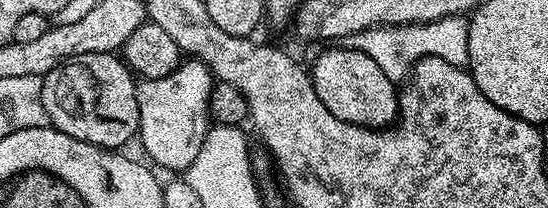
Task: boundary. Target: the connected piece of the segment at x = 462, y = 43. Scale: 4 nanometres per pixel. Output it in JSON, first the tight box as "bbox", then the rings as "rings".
{"bbox":[358,16,468,82],"rings":[[[464,16],[438,18],[429,24],[393,24],[368,28],[359,33],[358,46],[382,69],[382,74],[394,82],[407,81],[412,65],[424,56],[437,56],[454,66],[464,68],[468,63],[468,20]]]}

